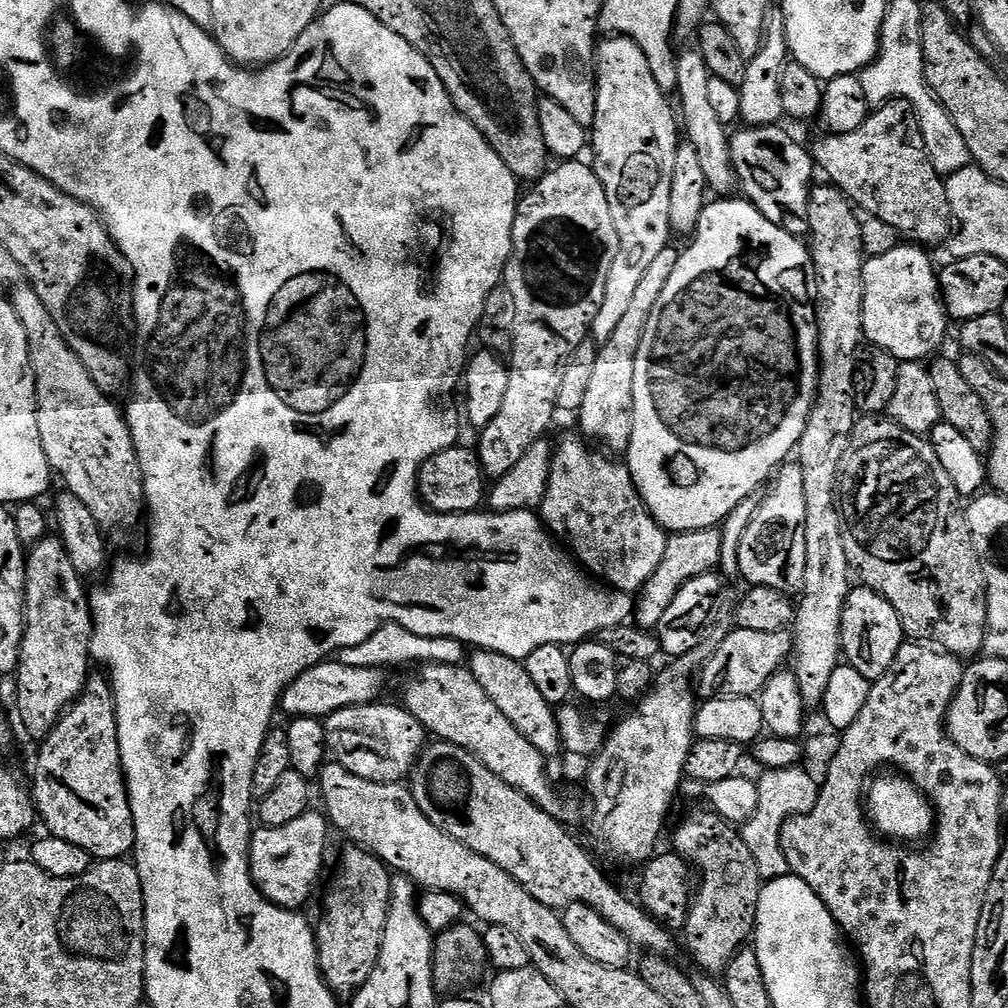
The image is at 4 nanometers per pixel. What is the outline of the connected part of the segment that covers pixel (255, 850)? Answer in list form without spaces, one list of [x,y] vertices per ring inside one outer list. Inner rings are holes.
[[[306,811],[302,818],[294,818],[294,822],[287,826],[260,826],[252,833],[248,847],[248,871],[252,873],[252,882],[271,904],[280,908],[303,909],[303,904],[311,898],[320,878],[330,825],[319,811],[316,812]]]

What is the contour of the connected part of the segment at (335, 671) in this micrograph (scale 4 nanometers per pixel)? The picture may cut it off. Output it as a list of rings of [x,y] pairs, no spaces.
[[[325,662],[315,664],[310,670],[298,674],[294,682],[284,691],[284,697],[280,700],[279,711],[285,712],[288,718],[297,716],[315,716],[326,718],[343,708],[350,706],[362,706],[363,704],[375,704],[381,699],[384,692],[383,667],[359,668],[358,666],[346,666],[339,662]]]

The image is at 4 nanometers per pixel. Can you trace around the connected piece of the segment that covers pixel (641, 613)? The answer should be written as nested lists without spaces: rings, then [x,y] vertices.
[[[719,527],[674,532],[666,542],[666,554],[658,565],[658,570],[650,574],[646,586],[641,588],[634,600],[634,623],[637,628],[649,630],[659,629],[662,617],[666,614],[670,602],[674,602],[674,594],[690,582],[690,578],[698,578],[707,572],[716,572],[720,567],[720,543],[722,534]]]

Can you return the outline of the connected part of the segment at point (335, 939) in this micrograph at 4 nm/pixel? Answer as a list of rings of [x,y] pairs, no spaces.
[[[348,846],[348,849],[340,856],[340,865],[336,868],[336,877],[332,880],[332,885],[328,888],[328,893],[324,896],[324,924],[316,924],[314,931],[316,933],[316,961],[320,963],[320,976],[323,978],[326,986],[338,998],[351,998],[356,995],[357,990],[374,974],[374,966],[378,966],[378,954],[382,946],[382,934],[386,930],[386,914],[390,910],[390,898],[392,897],[392,878],[393,873],[387,864],[383,864],[372,852],[367,852],[364,848]]]

